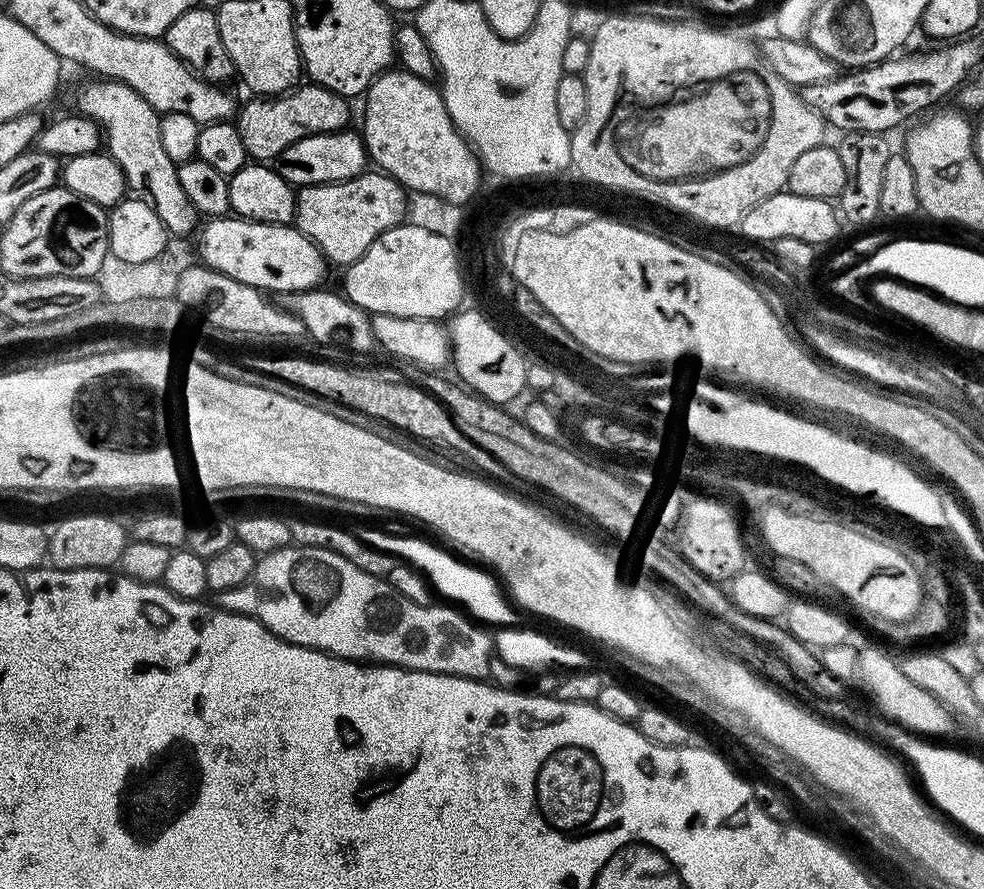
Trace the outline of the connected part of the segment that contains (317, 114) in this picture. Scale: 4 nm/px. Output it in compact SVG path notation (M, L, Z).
M301 83L283 96L252 98L248 105L239 109L234 123L238 134L242 134L242 146L246 146L249 157L256 162L275 162L294 142L318 134L343 132L352 120L352 108L345 97L326 90L320 84Z

